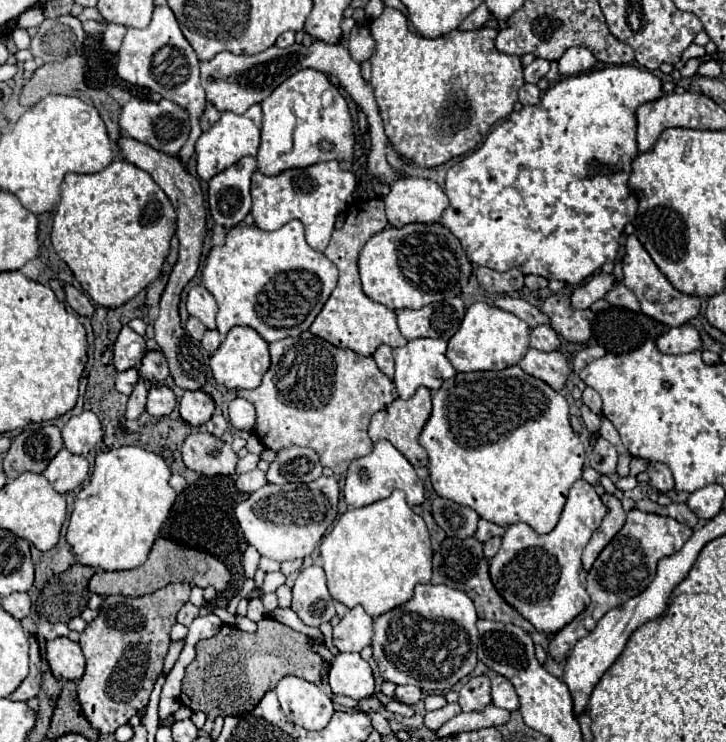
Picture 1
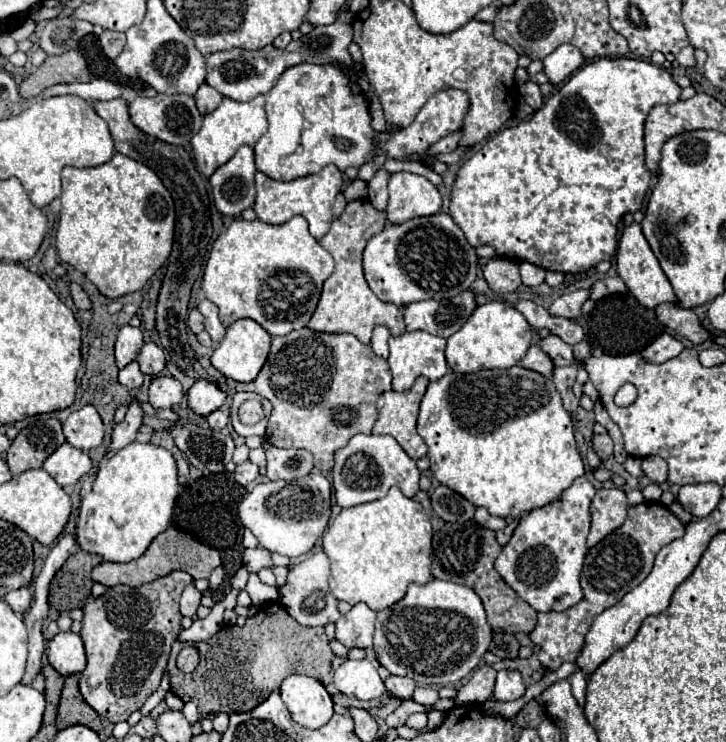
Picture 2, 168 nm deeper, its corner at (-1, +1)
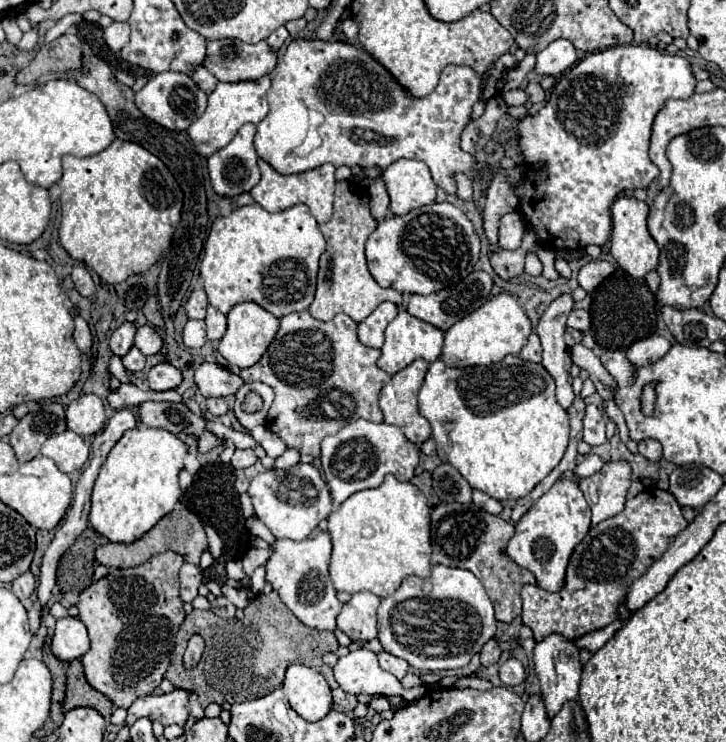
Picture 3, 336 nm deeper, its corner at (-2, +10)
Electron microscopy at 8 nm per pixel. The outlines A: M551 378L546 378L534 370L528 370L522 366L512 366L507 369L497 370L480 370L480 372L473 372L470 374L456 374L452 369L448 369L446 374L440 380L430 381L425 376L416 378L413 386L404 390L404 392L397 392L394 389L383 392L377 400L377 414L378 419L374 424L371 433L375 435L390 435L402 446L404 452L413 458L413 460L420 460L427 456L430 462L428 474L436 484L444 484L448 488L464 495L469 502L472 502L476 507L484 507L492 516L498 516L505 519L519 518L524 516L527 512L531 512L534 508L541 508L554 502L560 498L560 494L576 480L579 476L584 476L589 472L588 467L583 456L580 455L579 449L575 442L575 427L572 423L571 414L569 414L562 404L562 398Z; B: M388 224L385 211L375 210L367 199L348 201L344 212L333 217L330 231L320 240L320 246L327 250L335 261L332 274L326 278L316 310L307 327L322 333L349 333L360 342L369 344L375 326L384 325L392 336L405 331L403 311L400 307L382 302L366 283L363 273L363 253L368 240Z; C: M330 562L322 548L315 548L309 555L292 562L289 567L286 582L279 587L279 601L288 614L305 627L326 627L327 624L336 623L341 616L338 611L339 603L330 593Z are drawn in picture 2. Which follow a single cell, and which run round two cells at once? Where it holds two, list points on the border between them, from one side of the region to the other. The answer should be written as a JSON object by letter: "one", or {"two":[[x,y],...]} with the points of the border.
{"A":{"two":[[431,381],[419,401],[416,419],[416,431],[427,446],[427,455]]},"B":"one","C":"one"}

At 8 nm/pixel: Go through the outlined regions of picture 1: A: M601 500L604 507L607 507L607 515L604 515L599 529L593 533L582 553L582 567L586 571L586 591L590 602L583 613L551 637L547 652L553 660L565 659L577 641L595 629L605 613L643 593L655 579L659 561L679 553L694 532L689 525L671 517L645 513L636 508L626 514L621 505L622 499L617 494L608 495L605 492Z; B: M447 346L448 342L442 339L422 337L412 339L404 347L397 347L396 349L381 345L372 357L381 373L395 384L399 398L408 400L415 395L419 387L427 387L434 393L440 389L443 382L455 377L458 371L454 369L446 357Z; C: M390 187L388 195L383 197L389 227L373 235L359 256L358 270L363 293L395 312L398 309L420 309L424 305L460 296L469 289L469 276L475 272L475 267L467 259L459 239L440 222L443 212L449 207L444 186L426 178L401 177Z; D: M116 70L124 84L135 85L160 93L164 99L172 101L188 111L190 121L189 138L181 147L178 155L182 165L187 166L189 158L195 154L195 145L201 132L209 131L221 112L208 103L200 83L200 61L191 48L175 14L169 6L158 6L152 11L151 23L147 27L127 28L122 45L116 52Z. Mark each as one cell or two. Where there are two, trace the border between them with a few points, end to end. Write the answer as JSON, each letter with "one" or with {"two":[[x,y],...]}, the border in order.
{"A":{"two":[[626,514],[622,526],[599,552],[588,572]]},"B":{"two":[[392,349],[391,352],[394,360],[392,381]]},"C":{"two":[[439,222],[411,222],[400,227],[389,226]]},"D":{"two":[[207,102],[199,119],[199,126],[202,131]]}}

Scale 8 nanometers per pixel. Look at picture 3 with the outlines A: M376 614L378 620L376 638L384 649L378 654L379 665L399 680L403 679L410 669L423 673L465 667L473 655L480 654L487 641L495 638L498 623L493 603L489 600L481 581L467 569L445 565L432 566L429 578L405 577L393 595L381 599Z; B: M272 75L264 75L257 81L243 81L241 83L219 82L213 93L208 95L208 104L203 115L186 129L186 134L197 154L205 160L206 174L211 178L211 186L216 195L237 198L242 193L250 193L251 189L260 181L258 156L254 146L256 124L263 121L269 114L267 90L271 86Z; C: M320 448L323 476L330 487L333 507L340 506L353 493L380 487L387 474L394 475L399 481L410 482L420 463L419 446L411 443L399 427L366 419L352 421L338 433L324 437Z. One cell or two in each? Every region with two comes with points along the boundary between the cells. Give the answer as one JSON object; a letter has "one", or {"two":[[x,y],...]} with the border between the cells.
{"A":{"two":[[384,649],[386,652],[402,658],[411,668]]},"B":{"two":[[255,124],[247,122],[227,144],[205,160]]},"C":"one"}

